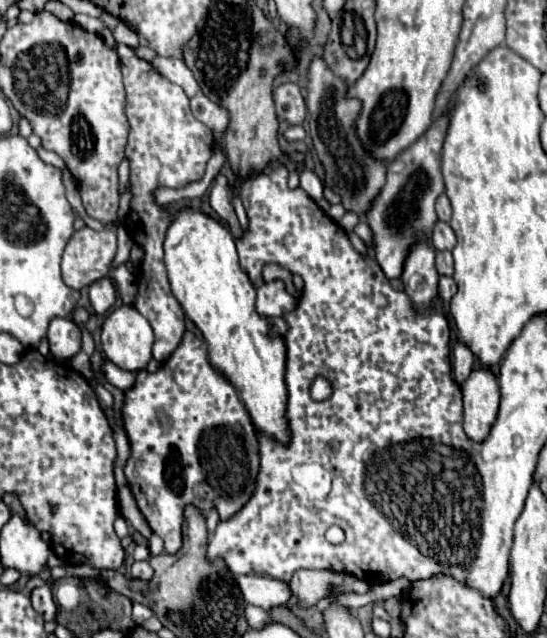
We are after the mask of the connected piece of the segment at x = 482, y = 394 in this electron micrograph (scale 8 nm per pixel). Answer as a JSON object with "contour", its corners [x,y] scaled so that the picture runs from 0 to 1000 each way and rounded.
{"contour":[[[876,575],[843,600],[850,679],[865,691],[883,691],[905,663],[912,641],[912,603],[898,578]]]}

